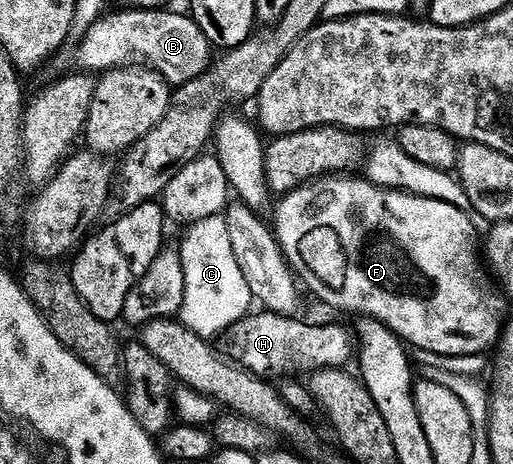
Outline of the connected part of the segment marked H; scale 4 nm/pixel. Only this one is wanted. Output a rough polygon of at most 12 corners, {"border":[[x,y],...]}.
{"border":[[253,312],[226,334],[227,356],[264,379],[344,369],[344,325]]}

